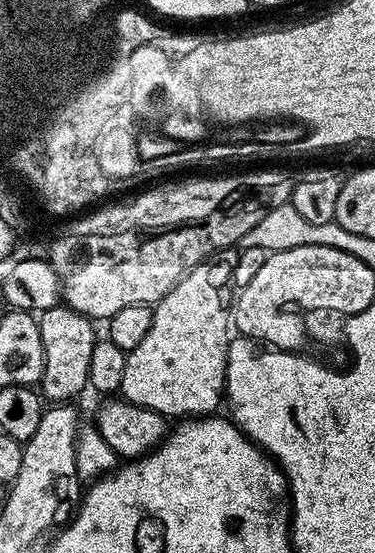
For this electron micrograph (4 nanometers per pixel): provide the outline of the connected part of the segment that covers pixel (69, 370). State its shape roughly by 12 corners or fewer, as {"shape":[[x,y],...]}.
{"shape":[[60,303],[38,314],[38,388],[67,403],[90,379],[96,322]]}

